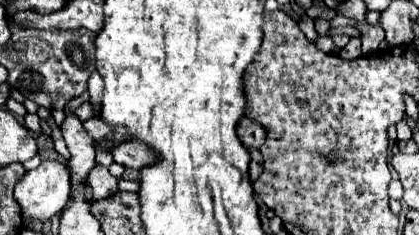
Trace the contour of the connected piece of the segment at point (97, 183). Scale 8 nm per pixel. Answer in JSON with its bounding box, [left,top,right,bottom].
[88,165,118,199]

